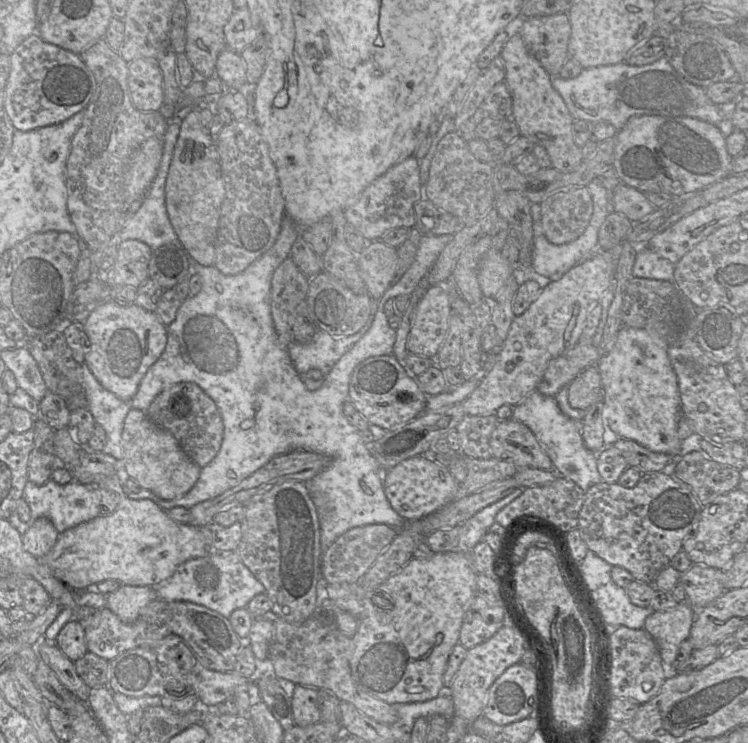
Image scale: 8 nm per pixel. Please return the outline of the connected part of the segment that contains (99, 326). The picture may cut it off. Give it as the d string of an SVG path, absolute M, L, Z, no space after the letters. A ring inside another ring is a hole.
M113 300L99 304L83 323L89 340L85 364L94 377L107 390L123 401L131 401L149 368L160 358L167 344L167 326L157 314L135 304L121 305Z

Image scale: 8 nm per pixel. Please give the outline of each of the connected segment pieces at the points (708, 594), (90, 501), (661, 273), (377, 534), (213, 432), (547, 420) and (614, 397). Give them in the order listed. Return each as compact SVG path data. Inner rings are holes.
M693 564L680 574L679 583L683 586L687 601L694 610L701 610L719 598L726 590L722 584L720 569L701 564Z
M49 480L40 486L28 481L24 487L23 499L30 508L30 520L26 522L19 519L17 513L14 512L8 518L8 521L23 536L35 520L40 517L44 517L49 519L57 531L61 533L99 516L100 498L101 489L99 487L84 485L78 481L60 485L55 483L53 480Z
M646 247L636 256L633 275L639 278L674 282L674 269L675 264Z
M369 524L352 528L340 535L323 554L322 580L327 584L357 583L390 545L400 529L385 524Z
M180 382L162 391L146 411L152 422L169 431L183 451L200 467L218 454L224 436L221 414L214 401L193 382Z
M534 391L514 406L511 418L521 422L534 433L550 457L554 470L559 476L572 480L585 492L591 486L603 482L598 471L597 453L585 446L580 422L576 422L563 414L554 397Z
M621 327L612 349L598 362L604 389L602 417L605 429L608 427L619 438L633 440L653 452L679 457L682 444L678 437L681 398L677 375L668 356L669 346L654 331Z

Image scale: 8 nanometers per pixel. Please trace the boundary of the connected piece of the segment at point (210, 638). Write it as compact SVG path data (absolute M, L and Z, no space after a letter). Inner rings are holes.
M153 600L140 611L139 618L131 623L123 622L108 608L97 609L92 615L78 622L85 630L85 641L88 651L109 661L128 649L155 645L167 635L176 634L185 640L204 666L218 672L230 672L234 670L236 657L242 648L240 638L233 630L227 617L215 610L192 602Z

